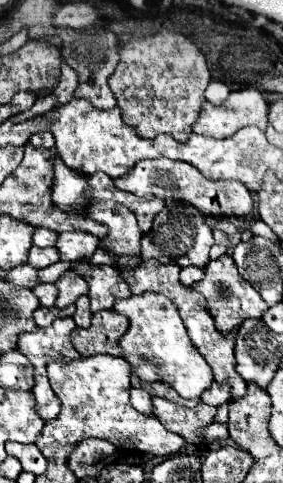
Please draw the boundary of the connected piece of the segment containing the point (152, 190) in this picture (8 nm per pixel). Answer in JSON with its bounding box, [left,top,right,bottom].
[115,158,253,216]

